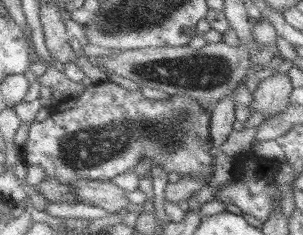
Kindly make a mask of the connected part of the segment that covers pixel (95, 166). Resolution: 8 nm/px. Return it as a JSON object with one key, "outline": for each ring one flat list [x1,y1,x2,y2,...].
{"outline":[[112,80,86,86,80,96,66,98,50,107,50,116,42,122,32,122,28,128,28,138,20,158,20,168,36,165,43,168,42,182,37,183,40,195,51,203,78,203,73,197,71,186,74,181,92,179,110,181,142,160,150,160,152,166,163,167,164,172,176,172,178,178,187,174,207,174,205,186,213,176,214,158,209,154,211,138,208,126,209,114,194,99,184,92,170,95,170,98,149,99,139,90,126,90,118,87]]}

